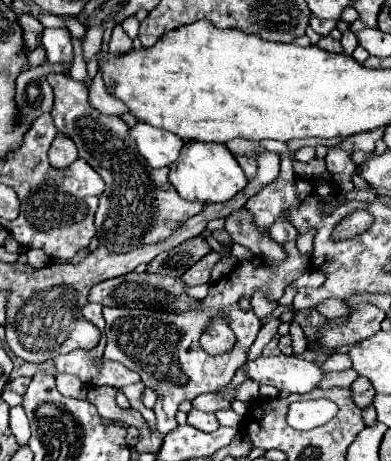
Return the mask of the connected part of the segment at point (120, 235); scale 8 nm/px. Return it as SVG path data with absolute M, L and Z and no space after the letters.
M48 74L48 84L54 90L52 118L58 132L66 132L78 146L78 156L84 158L106 182L96 210L96 232L100 244L114 254L156 244L172 236L188 218L200 214L206 204L186 202L168 182L168 168L150 168L126 136L128 126L118 116L100 114L88 104L88 88L66 74Z

